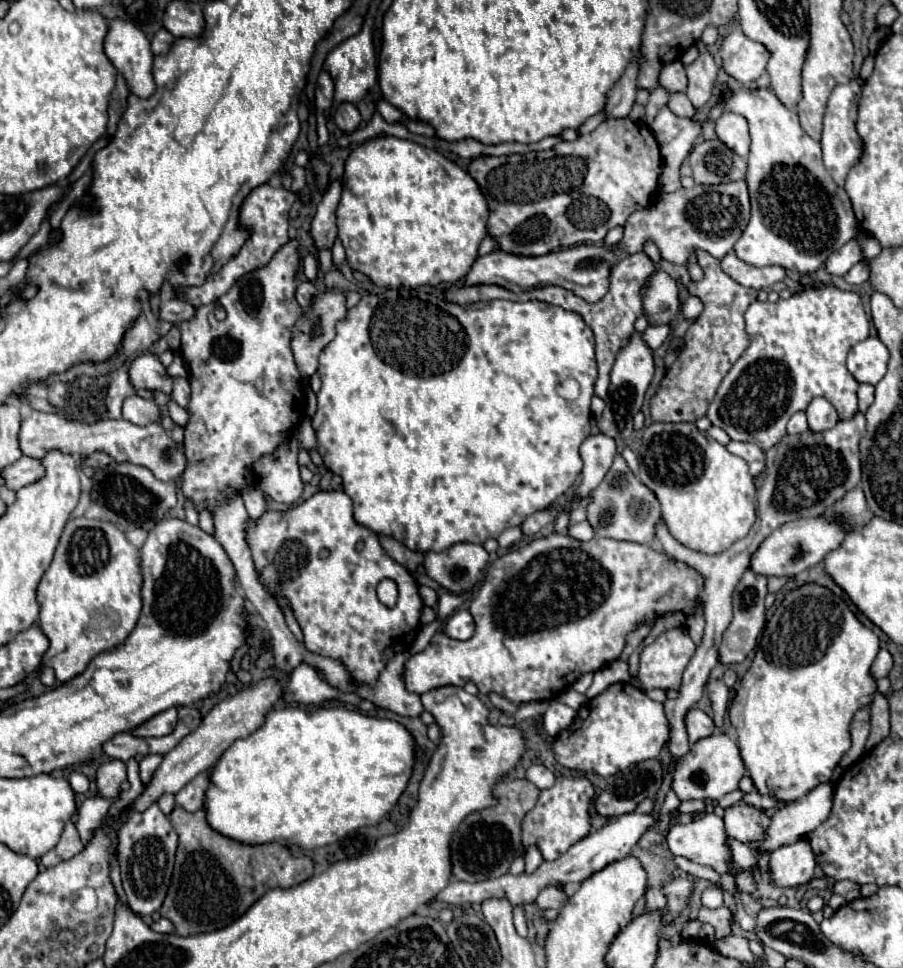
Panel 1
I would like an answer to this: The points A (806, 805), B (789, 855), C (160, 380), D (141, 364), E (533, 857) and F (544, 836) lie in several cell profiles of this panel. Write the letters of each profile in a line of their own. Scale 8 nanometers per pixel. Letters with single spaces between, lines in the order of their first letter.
A
B
C D
E
F

